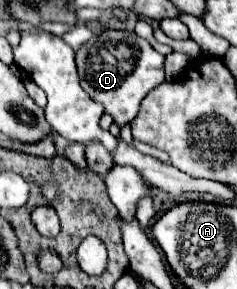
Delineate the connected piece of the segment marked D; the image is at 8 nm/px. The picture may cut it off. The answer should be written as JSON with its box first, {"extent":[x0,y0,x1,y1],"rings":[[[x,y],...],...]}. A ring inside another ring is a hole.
{"extent":[76,27,166,129],"rings":[[[126,27],[104,29],[100,33],[94,33],[76,51],[76,65],[84,91],[92,99],[96,99],[96,103],[104,105],[104,113],[112,115],[114,123],[120,129],[136,117],[142,99],[166,81],[164,55],[160,55],[146,39],[138,37]]]}

